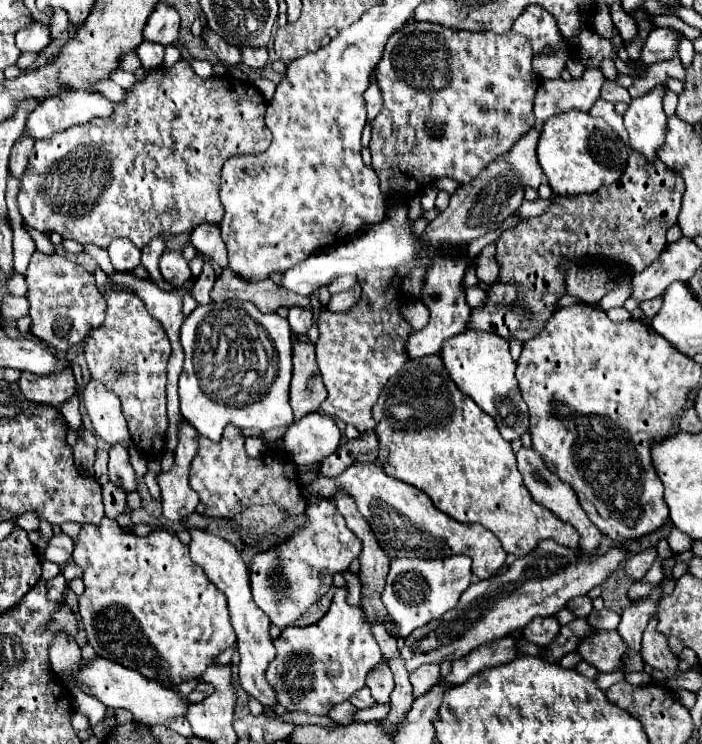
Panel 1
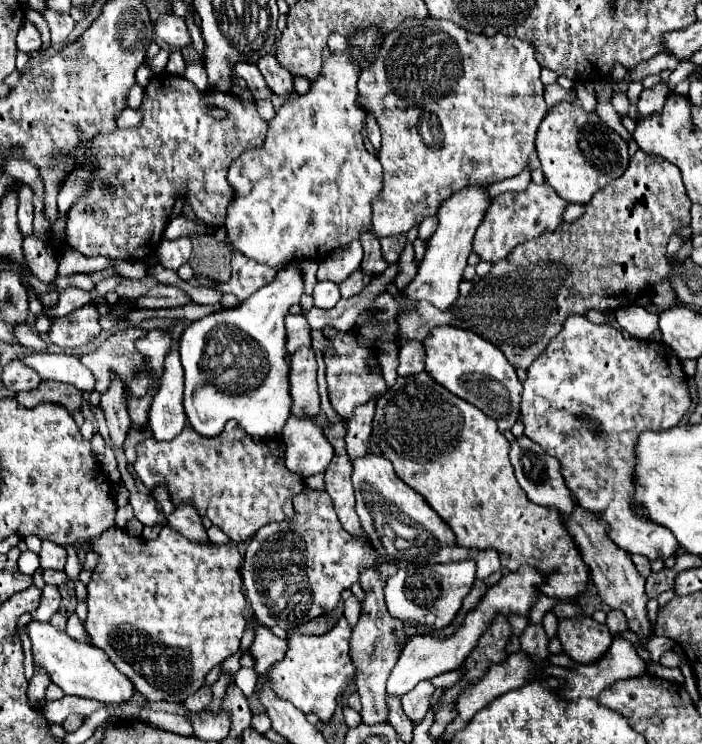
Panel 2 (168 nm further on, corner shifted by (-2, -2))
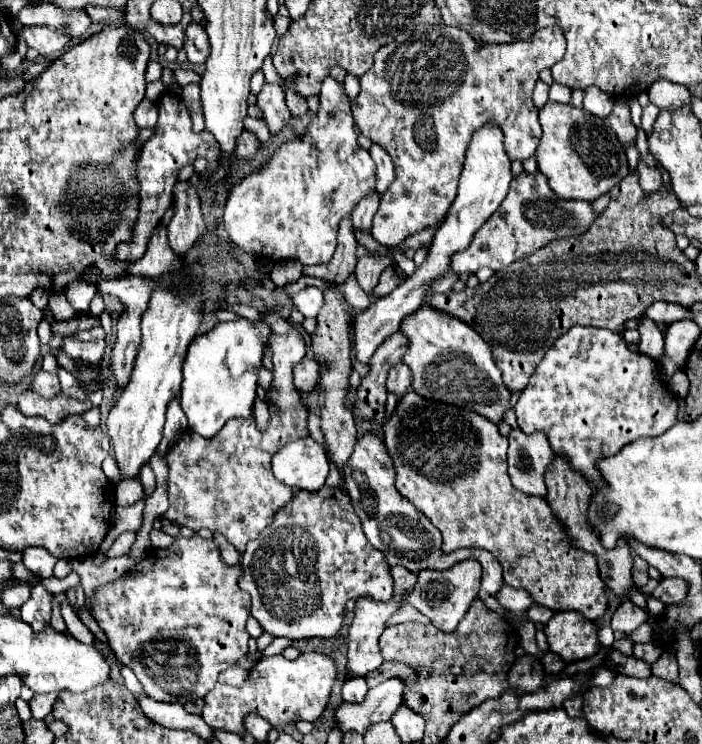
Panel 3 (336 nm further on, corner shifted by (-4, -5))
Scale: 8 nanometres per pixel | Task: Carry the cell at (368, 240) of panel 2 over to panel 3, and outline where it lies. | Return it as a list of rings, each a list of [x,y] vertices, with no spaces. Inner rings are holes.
[[[368,193],[368,197],[362,197],[356,205],[356,211],[352,211],[352,223],[356,229],[366,229],[370,231],[372,227],[372,217],[378,209],[380,195],[378,193]]]

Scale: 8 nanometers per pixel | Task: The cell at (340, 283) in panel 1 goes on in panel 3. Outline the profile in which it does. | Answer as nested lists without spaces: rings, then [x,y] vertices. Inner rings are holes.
[[[306,287],[300,293],[292,295],[292,305],[298,309],[304,317],[316,317],[320,307],[324,305],[322,291],[318,287]]]

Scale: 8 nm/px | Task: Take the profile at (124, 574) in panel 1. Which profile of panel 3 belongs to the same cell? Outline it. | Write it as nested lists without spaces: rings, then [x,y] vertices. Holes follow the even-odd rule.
[[[194,535],[190,539],[178,537],[176,543],[170,549],[154,549],[154,551],[150,551],[134,569],[130,569],[128,573],[124,573],[120,579],[116,579],[114,583],[106,583],[106,585],[102,585],[102,587],[96,589],[96,597],[94,597],[94,619],[104,629],[106,637],[108,637],[108,643],[110,643],[110,649],[114,651],[114,655],[126,667],[130,667],[136,673],[136,677],[142,683],[142,687],[148,693],[148,697],[152,697],[154,701],[180,703],[180,705],[188,703],[190,699],[204,697],[216,685],[218,675],[222,671],[226,671],[228,667],[236,665],[236,661],[248,653],[248,639],[250,639],[250,635],[246,631],[246,619],[250,615],[250,597],[248,597],[248,593],[244,593],[238,587],[240,575],[242,575],[240,565],[234,565],[234,567],[224,565],[224,561],[220,557],[220,551],[214,545],[214,541],[206,541],[200,535]]]

